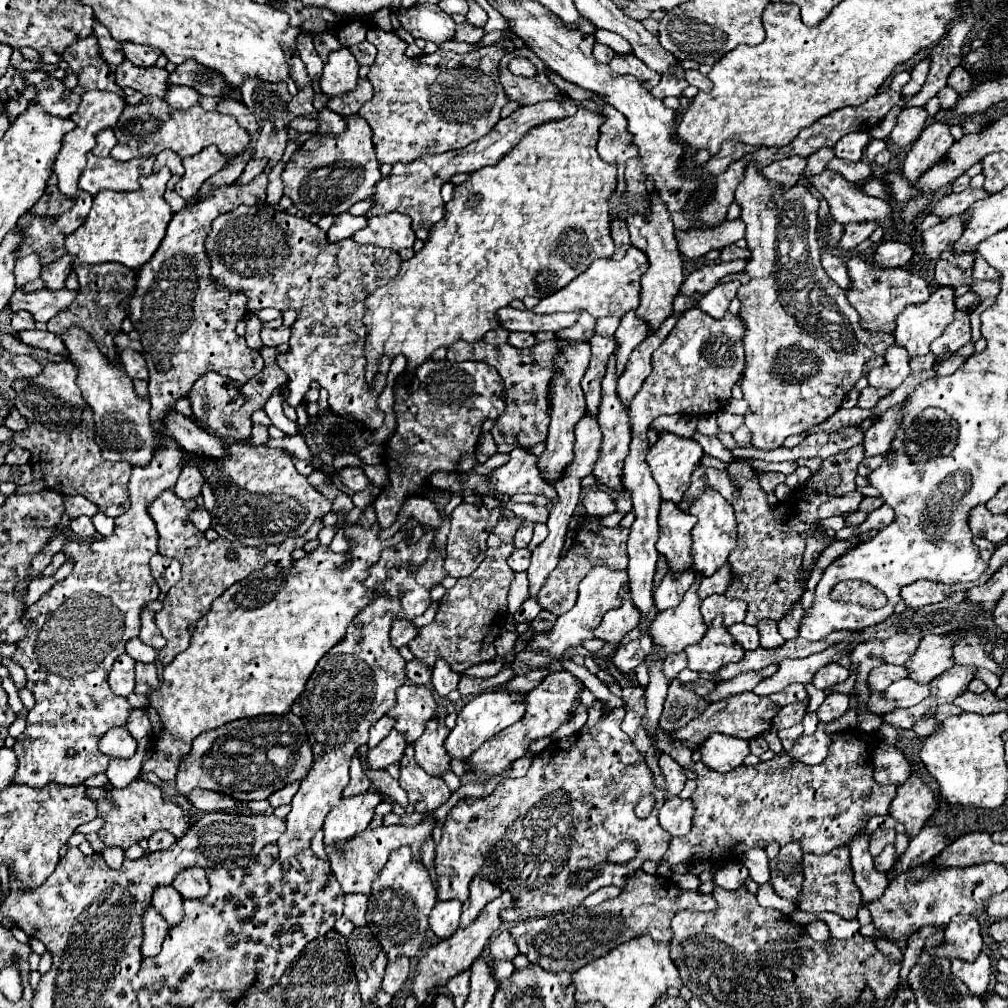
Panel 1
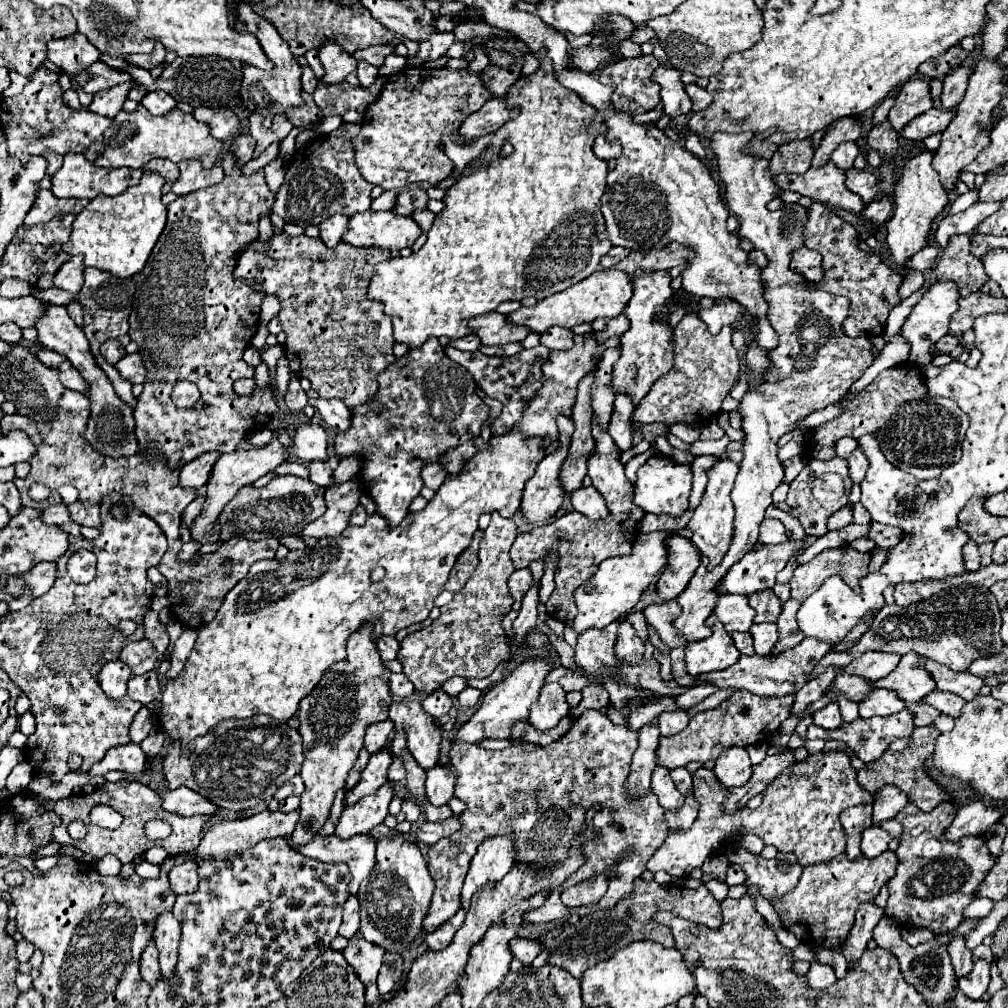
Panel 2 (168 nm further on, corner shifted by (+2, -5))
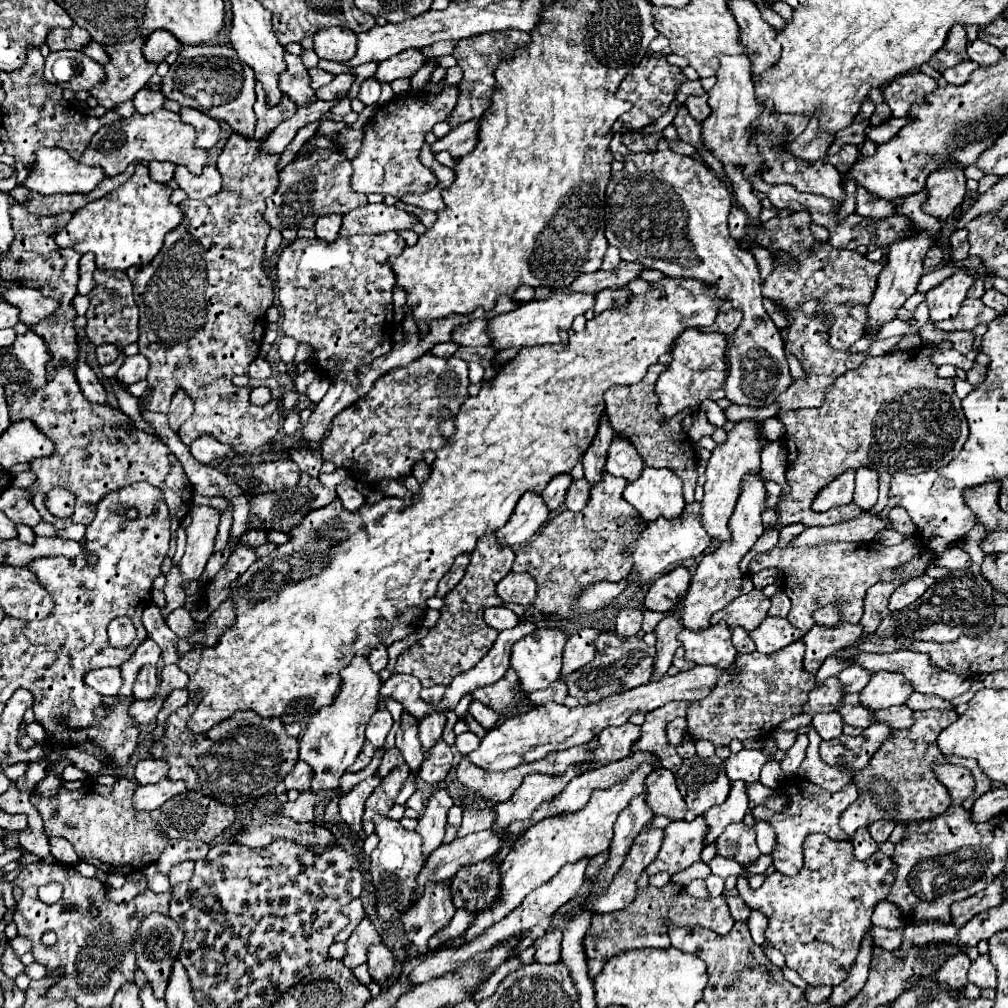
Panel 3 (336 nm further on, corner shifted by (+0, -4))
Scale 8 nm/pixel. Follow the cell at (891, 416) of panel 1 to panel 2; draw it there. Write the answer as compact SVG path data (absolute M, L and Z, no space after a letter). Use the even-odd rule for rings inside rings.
M855 449L851 453L851 457L847 459L847 463L849 463L849 477L851 477L851 481L853 483L861 483L863 477L865 477L865 471L869 467L869 461L861 453L861 449Z

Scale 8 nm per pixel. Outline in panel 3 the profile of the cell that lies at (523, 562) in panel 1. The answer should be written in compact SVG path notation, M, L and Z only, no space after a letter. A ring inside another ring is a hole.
M509 572L499 584L497 584L497 594L505 602L515 602L521 606L531 606L535 596L537 596L537 584L529 574L515 574Z

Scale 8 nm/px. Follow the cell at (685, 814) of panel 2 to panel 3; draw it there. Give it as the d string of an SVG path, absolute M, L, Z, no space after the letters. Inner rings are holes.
M699 756L685 758L683 766L675 774L675 778L677 778L677 788L683 794L683 798L687 802L687 808L689 808L687 814L685 814L685 820L689 820L689 822L695 820L697 816L701 816L703 812L707 812L711 806L723 804L727 794L729 794L729 786L731 786L729 778L725 776L725 764L717 756L711 756L711 758L699 758Z

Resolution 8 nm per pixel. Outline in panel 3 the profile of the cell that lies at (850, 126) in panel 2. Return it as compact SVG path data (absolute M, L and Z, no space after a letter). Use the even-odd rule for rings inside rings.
M867 100L867 104L861 106L859 114L855 116L853 124L851 124L849 128L845 128L845 130L841 130L841 132L835 134L835 140L833 140L833 144L829 146L827 154L837 152L837 150L839 150L841 146L845 146L845 144L863 144L863 142L865 142L865 130L867 130L867 126L869 126L869 116L873 114L873 110L875 110L875 104L873 104L871 100Z

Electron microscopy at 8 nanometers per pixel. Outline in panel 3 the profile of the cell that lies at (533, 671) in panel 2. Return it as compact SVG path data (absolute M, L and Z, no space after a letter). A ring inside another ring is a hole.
M537 628L533 634L525 636L523 640L519 640L513 646L511 668L519 676L519 688L521 688L521 692L531 694L533 690L547 688L549 684L553 684L555 680L559 680L559 676L561 676L561 656L563 656L565 642L567 642L567 636L561 630L555 630L555 628L543 628L543 630L539 630Z

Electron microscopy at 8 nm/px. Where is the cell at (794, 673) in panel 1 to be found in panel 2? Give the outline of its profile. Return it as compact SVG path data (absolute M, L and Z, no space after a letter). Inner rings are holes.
M959 585L909 607L885 605L875 615L871 631L867 631L851 651L847 653L829 651L815 667L815 673L825 671L827 667L843 669L855 657L861 657L867 651L883 651L897 655L915 651L923 657L947 665L953 671L967 671L975 659L991 657L999 653L999 649L1005 645L1001 641L999 629L1001 629L1001 615L995 595L989 589L983 589L983 585Z

